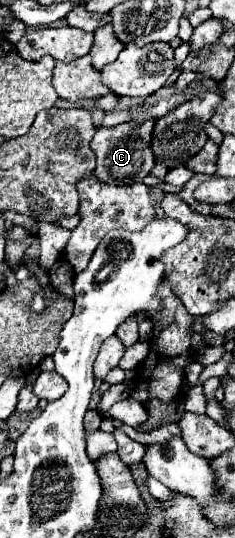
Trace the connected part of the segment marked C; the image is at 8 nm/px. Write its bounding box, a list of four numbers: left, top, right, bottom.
[91,118,155,186]

